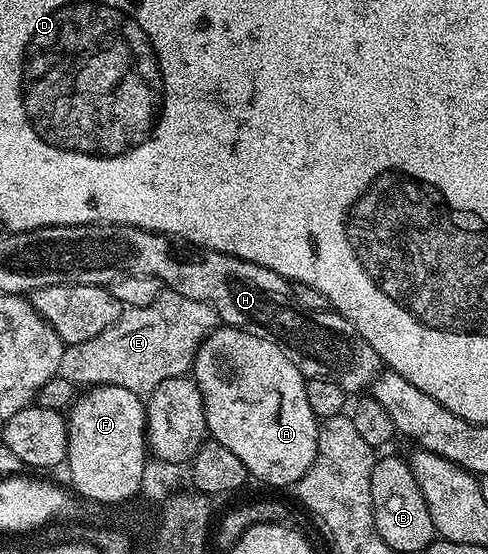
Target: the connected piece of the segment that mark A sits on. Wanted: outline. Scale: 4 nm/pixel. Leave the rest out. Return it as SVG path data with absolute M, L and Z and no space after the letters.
M219 326L206 337L206 341L198 348L192 369L192 379L198 383L198 389L204 398L206 431L212 439L224 446L228 446L228 450L232 450L232 454L236 454L236 458L240 458L240 462L244 462L247 473L253 479L255 476L256 479L263 480L264 483L271 484L274 488L287 487L286 489L289 489L297 484L300 477L308 471L316 458L320 420L319 417L312 414L312 406L308 406L308 394L306 393L307 377L303 376L300 370L296 370L296 366L292 366L292 362L284 355L284 350L280 350L280 346L276 346L276 342L268 342L268 338L256 338L256 334L248 334L242 328Z

